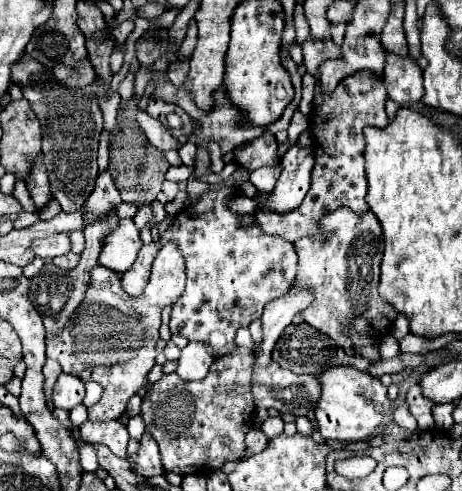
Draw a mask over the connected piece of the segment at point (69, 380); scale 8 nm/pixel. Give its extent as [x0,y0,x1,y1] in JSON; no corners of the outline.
[53,374,85,410]

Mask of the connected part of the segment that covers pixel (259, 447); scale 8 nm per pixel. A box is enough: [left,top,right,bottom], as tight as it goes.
[247,428,269,454]

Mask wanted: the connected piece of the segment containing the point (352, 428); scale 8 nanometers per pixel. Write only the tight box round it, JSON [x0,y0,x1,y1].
[315,366,393,442]

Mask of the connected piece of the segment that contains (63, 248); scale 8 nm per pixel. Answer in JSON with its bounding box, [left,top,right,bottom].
[31,234,71,260]

